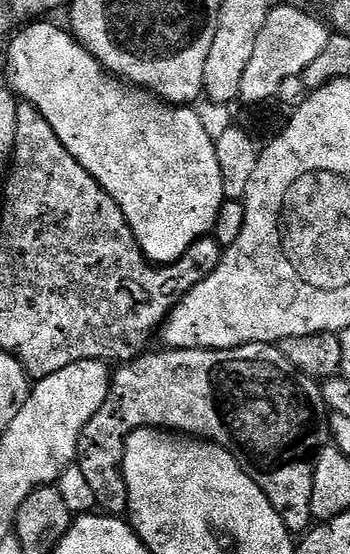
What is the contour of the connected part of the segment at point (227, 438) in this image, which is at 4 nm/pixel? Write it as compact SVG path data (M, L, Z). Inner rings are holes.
M243 344L237 348L169 348L165 347L164 352L145 351L143 356L138 356L134 360L130 360L119 365L120 368L111 373L112 385L108 388L106 394L106 402L102 402L102 406L98 406L98 414L94 414L94 418L90 418L90 422L86 422L86 426L80 431L80 441L76 447L75 463L80 464L80 476L84 479L86 487L92 491L92 496L101 504L103 511L109 516L117 518L123 517L128 510L128 497L124 494L120 496L112 496L112 472L119 473L124 467L124 443L126 438L130 438L130 434L134 434L134 430L142 430L143 428L158 428L167 430L177 434L208 440L212 444L217 444L226 449L230 454L234 454L234 458L238 462L238 466L242 466L242 470L250 478L254 478L254 482L262 490L262 494L266 494L266 498L270 498L270 506L274 506L274 510L278 510L278 514L282 518L282 522L288 531L293 534L304 534L313 527L314 517L312 515L312 499L314 498L314 470L316 469L316 461L320 454L320 449L325 447L326 441L329 439L328 430L329 413L326 411L324 403L324 393L321 385L312 377L302 374L294 366L290 366L290 362L286 362L286 358L282 355L276 344Z

